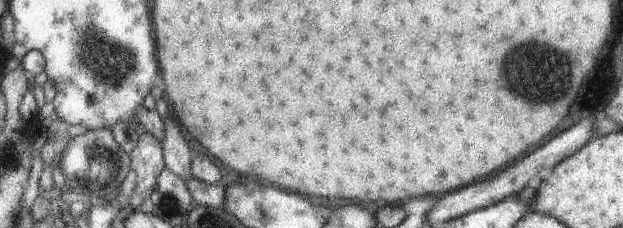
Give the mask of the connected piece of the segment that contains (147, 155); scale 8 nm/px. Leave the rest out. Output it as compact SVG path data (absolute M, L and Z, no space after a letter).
M147 132L139 135L137 144L127 156L130 158L130 170L135 174L135 188L129 196L127 208L135 211L157 186L157 178L165 167L165 160L159 138Z

